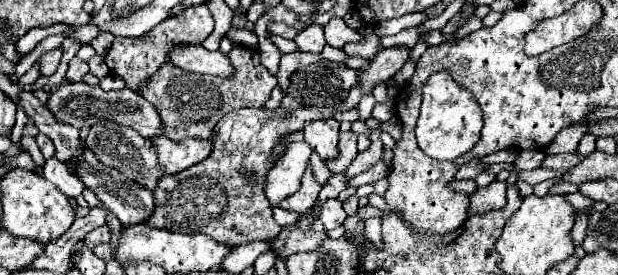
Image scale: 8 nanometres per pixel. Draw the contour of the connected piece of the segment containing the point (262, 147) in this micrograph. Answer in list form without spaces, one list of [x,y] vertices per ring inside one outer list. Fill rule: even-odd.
[[[392,46],[384,48],[360,76],[360,84],[350,90],[348,98],[336,108],[298,108],[298,110],[250,110],[240,108],[226,114],[214,132],[214,154],[200,162],[198,166],[190,166],[178,174],[170,174],[158,182],[158,190],[154,190],[154,198],[158,206],[154,214],[146,222],[152,228],[166,228],[182,234],[204,232],[212,236],[216,242],[234,246],[248,244],[254,240],[266,240],[270,236],[278,236],[282,226],[278,226],[272,218],[272,206],[262,192],[264,180],[270,164],[270,154],[274,144],[282,140],[282,136],[302,130],[312,120],[332,118],[338,110],[354,108],[364,94],[370,94],[378,82],[390,80],[410,58],[410,48]]]

